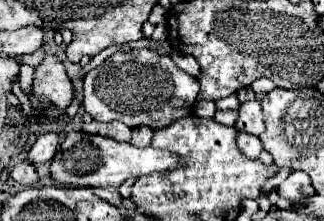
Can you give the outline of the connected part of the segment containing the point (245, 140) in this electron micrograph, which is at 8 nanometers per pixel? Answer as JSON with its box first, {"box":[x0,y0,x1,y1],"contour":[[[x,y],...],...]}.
{"box":[237,130,263,158],"contour":[[[237,130],[237,144],[239,144],[239,150],[249,158],[259,158],[259,152],[263,150],[261,140],[257,136],[241,134],[241,130]]]}

